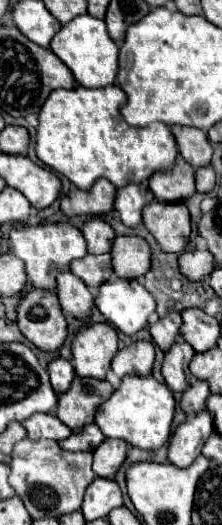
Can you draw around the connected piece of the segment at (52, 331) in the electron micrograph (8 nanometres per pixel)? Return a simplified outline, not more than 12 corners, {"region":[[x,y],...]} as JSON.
{"region":[[31,290],[17,310],[19,330],[55,352],[67,322],[55,292]]}

